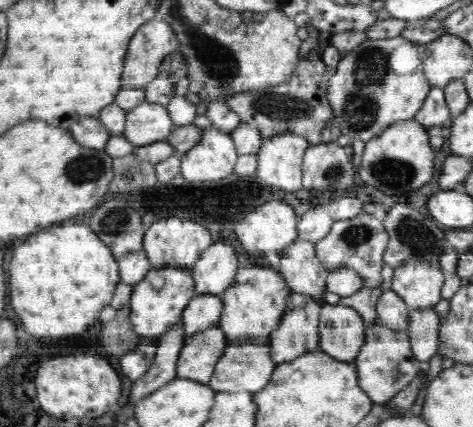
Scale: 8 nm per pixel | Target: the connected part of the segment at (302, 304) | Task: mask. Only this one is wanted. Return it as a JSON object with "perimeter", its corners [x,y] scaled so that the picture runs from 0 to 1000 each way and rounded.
{"perimeter":[[[619,686],[607,738],[562,801],[584,859],[619,850],[649,827],[679,822],[677,719],[655,696]]]}

